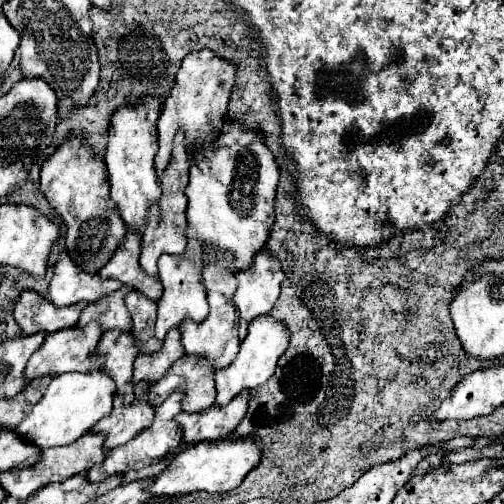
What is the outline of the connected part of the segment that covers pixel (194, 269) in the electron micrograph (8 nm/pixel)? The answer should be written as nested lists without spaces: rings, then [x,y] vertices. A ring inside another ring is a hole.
[[[189,240],[183,256],[163,254],[159,258],[159,278],[163,284],[163,296],[157,302],[157,306],[159,306],[157,322],[155,322],[155,338],[157,340],[165,340],[165,334],[171,328],[177,328],[179,324],[183,324],[185,320],[203,322],[207,318],[209,304],[207,304],[207,296],[205,296],[205,288],[203,288],[203,280],[201,280],[201,272],[199,272],[199,262],[201,262],[199,256],[201,256],[199,242]]]

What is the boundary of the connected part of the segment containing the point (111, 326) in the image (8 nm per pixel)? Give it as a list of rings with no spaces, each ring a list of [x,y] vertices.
[[[123,286],[121,290],[113,292],[111,296],[101,298],[97,304],[89,304],[77,322],[77,326],[87,326],[89,322],[97,322],[103,332],[109,330],[121,330],[121,332],[131,332],[131,316],[123,304],[125,294],[129,292],[129,286]]]

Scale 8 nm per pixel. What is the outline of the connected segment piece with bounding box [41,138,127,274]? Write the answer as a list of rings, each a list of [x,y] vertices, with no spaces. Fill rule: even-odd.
[[[69,138],[41,168],[41,192],[55,214],[67,226],[67,252],[81,270],[97,274],[115,254],[127,234],[123,220],[109,198],[109,180],[105,162],[93,156],[91,148],[79,138]]]

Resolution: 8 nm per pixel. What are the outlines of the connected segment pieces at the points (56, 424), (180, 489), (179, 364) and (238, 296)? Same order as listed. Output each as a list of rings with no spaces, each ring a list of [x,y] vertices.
[[[101,370],[81,374],[67,372],[63,376],[55,376],[47,386],[43,398],[33,406],[31,414],[23,418],[23,422],[15,428],[15,432],[33,442],[37,448],[55,448],[73,444],[77,438],[89,432],[93,424],[105,418],[111,412],[111,402],[115,394],[115,382]]]
[[[217,440],[217,442],[199,442],[171,456],[167,468],[153,476],[147,484],[147,492],[157,498],[173,498],[195,492],[229,492],[237,488],[247,472],[259,464],[261,448],[255,440]]]
[[[183,356],[179,358],[169,372],[157,380],[149,388],[149,402],[153,406],[159,406],[171,392],[183,392],[181,408],[183,412],[201,412],[203,408],[209,408],[215,400],[215,382],[213,382],[213,368],[205,360],[199,360],[197,356]]]
[[[261,250],[253,268],[237,274],[233,304],[239,310],[239,338],[245,340],[247,326],[257,316],[267,316],[275,306],[285,274],[275,258]]]

